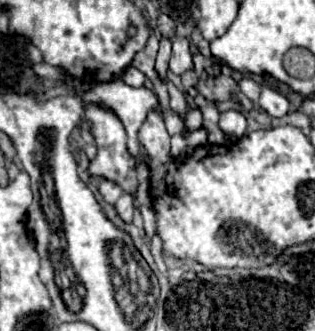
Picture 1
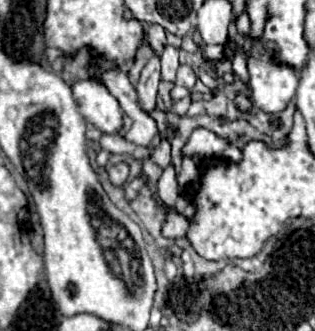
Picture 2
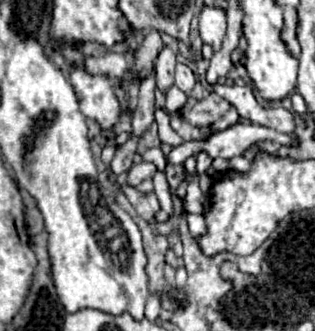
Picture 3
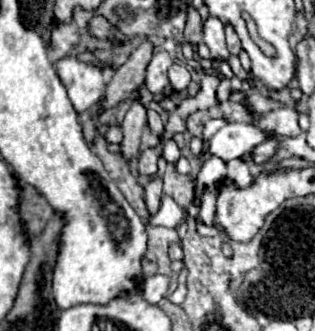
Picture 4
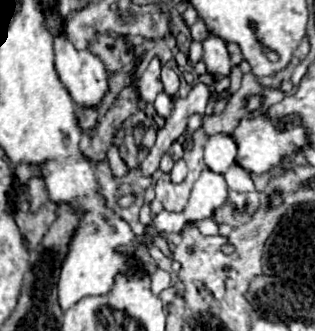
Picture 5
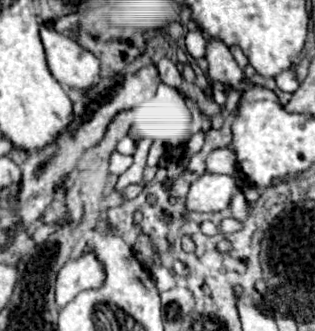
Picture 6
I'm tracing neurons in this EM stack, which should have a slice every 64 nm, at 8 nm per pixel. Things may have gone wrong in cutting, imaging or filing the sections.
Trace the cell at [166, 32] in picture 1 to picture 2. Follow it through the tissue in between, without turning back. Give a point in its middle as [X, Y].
[156, 38]

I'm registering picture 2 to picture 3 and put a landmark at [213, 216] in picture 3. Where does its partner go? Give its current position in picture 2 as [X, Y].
[214, 215]

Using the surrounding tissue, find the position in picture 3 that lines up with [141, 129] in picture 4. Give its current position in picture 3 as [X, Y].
[144, 137]

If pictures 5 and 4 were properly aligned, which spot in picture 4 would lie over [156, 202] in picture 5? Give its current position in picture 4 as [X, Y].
[160, 194]

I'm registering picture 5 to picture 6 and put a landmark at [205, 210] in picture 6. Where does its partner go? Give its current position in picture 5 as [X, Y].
[208, 216]

